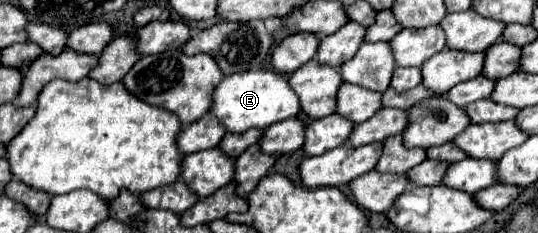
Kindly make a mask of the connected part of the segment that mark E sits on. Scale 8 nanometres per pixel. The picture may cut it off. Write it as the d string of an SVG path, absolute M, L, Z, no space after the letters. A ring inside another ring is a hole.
M247 71L223 77L221 85L217 85L215 89L213 107L209 111L209 115L219 117L219 121L227 125L227 131L235 133L243 133L247 129L267 129L273 123L297 117L299 113L301 103L287 81L287 75L275 71Z

